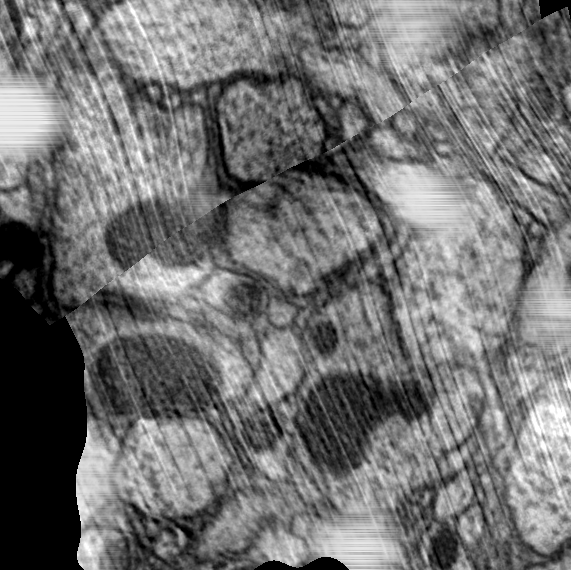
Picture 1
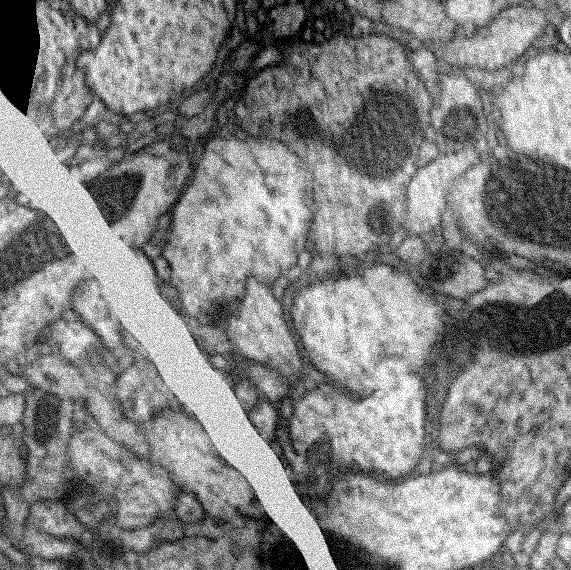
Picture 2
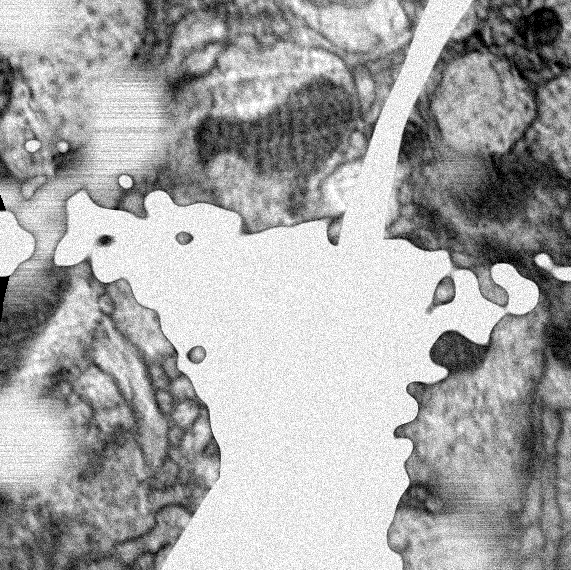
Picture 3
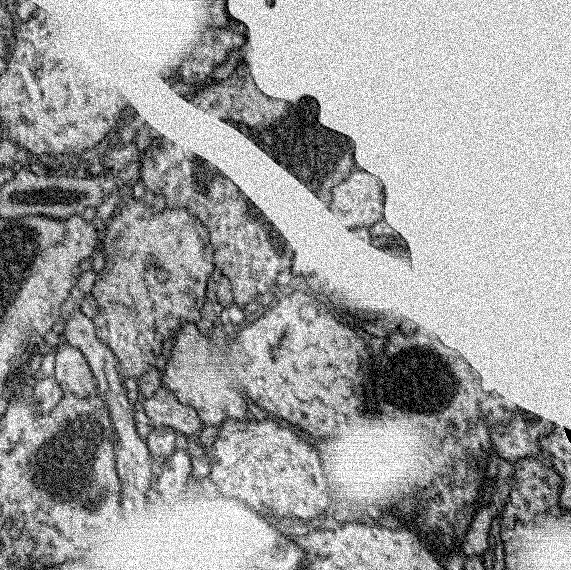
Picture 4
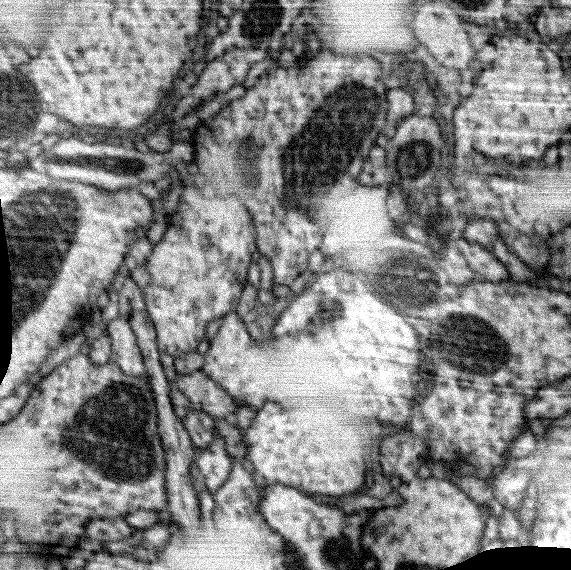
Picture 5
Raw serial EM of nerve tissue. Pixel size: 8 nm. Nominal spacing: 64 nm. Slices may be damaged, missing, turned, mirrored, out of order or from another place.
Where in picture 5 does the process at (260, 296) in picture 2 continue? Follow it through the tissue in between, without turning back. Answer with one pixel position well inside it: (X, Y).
(233, 363)

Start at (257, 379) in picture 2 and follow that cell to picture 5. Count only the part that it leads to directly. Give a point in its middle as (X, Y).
(206, 396)

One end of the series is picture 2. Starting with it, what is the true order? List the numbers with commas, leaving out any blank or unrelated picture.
2, 1, 3, 4, 5

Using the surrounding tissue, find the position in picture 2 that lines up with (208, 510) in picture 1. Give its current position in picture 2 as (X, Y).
(534, 50)

